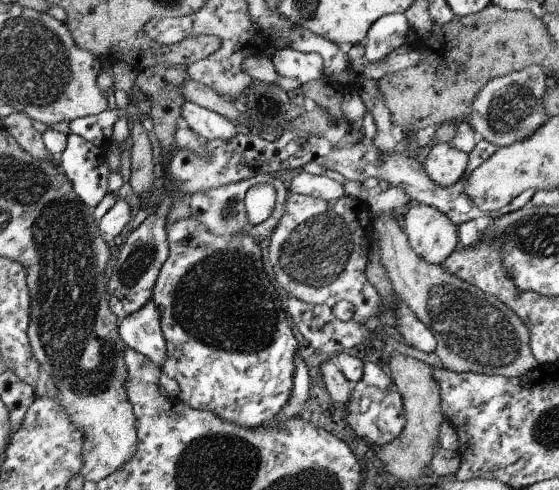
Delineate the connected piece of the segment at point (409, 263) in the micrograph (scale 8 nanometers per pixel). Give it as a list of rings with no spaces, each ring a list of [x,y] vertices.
[[[393,211],[383,212],[379,216],[373,214],[373,228],[377,235],[377,254],[391,279],[396,298],[402,299],[436,337],[435,354],[446,369],[457,373],[482,373],[510,378],[530,372],[539,365],[529,345],[529,326],[505,302],[458,278],[442,265],[429,263],[424,257],[417,255],[401,226],[400,217],[395,216]]]

